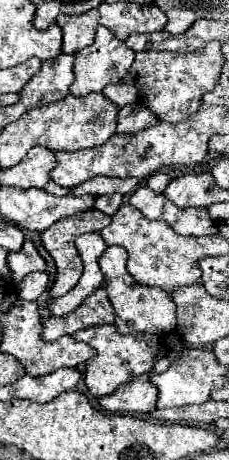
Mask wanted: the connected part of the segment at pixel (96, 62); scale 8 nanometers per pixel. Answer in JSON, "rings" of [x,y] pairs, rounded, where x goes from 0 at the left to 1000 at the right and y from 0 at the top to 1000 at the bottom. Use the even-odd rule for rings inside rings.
{"rings":[[[437,54],[419,63],[410,93],[332,115],[323,180],[306,185],[306,202],[332,211],[367,211],[384,202],[437,202],[463,185],[515,180],[533,167],[550,167],[576,133],[585,133],[585,111],[541,89],[524,89],[515,80],[489,80],[489,72]]]}

